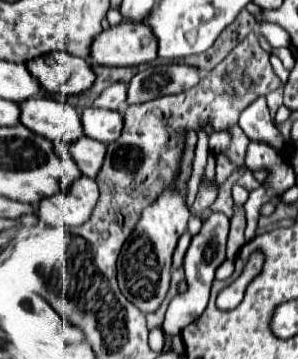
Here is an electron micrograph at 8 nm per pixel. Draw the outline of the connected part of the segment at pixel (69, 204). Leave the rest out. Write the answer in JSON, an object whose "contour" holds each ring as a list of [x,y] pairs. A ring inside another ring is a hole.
{"contour":[[[79,178],[69,192],[45,198],[37,206],[37,216],[45,224],[83,226],[91,218],[99,200],[99,186],[93,178]],[[51,202],[51,204],[47,204]]]}

